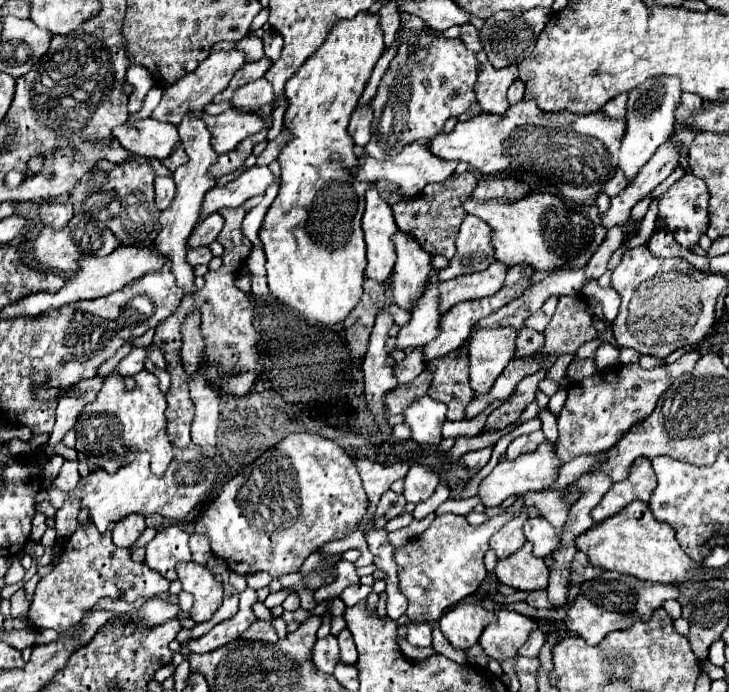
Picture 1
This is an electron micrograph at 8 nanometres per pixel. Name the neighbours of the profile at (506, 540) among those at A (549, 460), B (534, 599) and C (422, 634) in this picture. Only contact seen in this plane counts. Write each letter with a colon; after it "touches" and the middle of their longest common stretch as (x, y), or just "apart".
A: apart
B: apart
C: apart

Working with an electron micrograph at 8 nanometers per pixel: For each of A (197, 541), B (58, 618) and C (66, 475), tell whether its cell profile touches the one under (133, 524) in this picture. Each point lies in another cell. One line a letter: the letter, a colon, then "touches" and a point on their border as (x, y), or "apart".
A: apart
B: touches (114, 542)
C: apart

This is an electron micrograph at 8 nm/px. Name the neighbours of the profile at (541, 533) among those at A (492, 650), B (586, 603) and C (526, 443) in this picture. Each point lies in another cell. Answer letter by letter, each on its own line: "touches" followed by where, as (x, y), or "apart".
A: apart
B: apart
C: apart

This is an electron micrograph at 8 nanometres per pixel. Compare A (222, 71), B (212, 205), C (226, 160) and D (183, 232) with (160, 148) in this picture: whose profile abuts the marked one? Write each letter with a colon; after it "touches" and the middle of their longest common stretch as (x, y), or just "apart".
A: touches (163, 121)
B: apart
C: apart
D: touches (178, 135)

